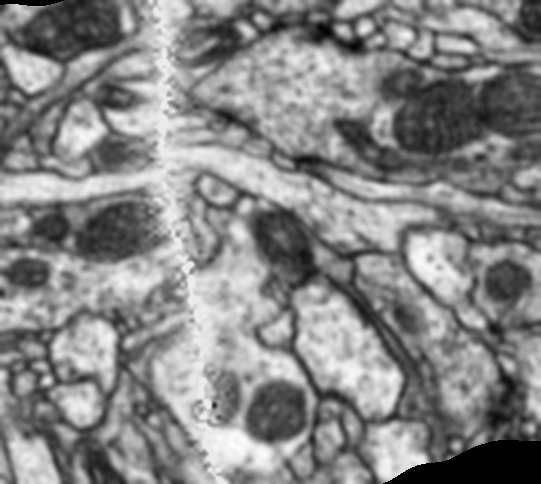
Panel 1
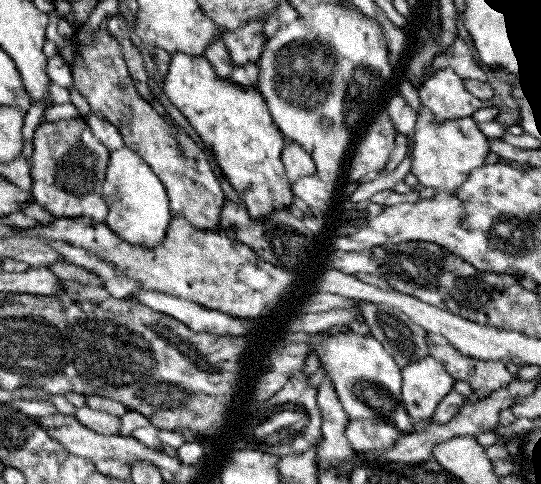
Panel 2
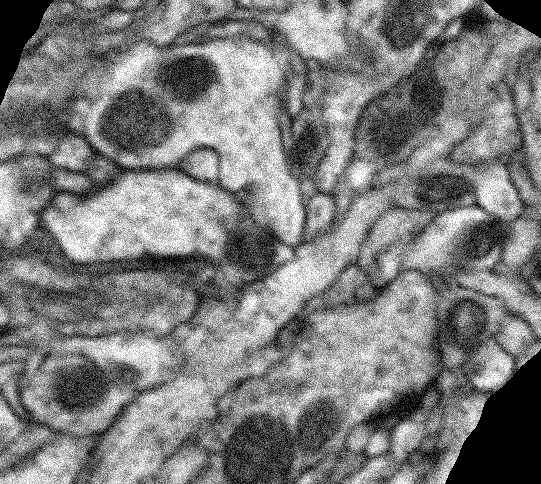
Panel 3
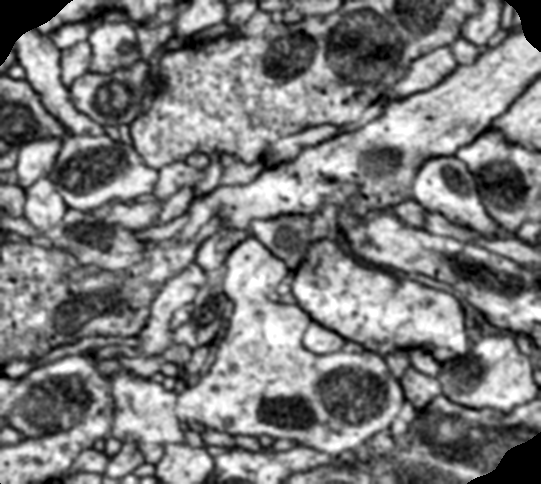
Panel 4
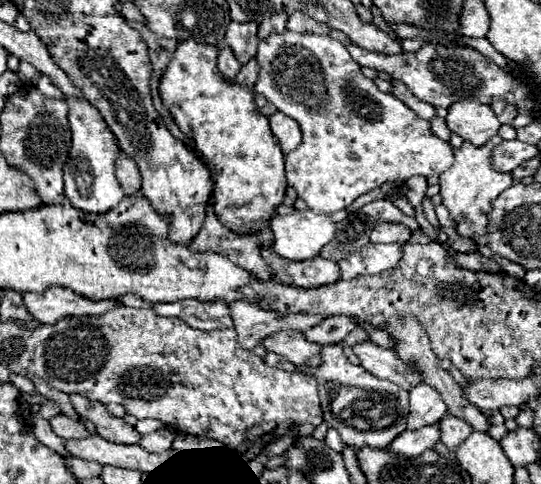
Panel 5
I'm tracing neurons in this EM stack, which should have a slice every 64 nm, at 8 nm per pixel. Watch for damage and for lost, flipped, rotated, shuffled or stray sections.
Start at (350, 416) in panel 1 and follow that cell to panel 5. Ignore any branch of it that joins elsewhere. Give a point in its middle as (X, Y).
(227, 62)

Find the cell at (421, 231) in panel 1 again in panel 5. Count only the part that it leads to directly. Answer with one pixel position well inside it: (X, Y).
(90, 182)

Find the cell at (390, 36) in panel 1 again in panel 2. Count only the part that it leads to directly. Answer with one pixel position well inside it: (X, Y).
(148, 437)

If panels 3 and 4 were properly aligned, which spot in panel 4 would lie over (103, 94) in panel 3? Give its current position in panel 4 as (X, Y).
(377, 432)

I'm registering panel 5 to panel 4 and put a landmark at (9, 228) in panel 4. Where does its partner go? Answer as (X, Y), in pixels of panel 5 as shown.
(470, 399)

